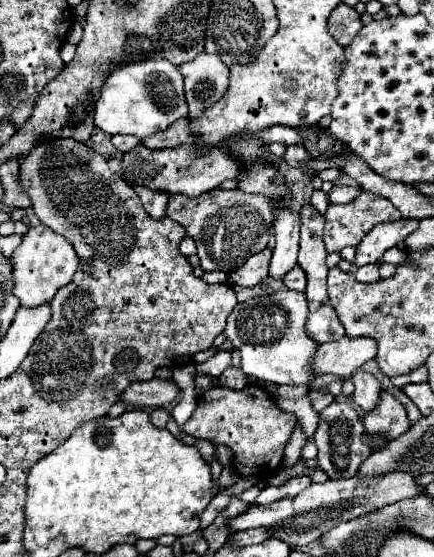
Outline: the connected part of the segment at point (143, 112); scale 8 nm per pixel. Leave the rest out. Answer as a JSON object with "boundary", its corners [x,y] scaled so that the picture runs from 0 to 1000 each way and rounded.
{"boundary":[[[382,106],[290,113],[249,124],[235,138],[235,156],[217,174],[217,224],[249,242],[309,242],[336,250],[378,235],[396,217],[433,210],[419,131]]]}

